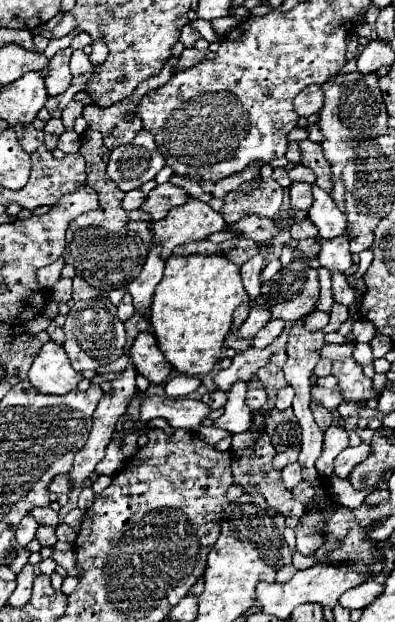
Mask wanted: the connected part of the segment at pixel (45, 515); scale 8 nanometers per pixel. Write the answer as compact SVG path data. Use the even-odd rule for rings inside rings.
M51 507L33 509L31 515L35 517L35 521L37 521L39 525L51 525L51 527L57 527L57 525L59 525L59 513L55 513Z

